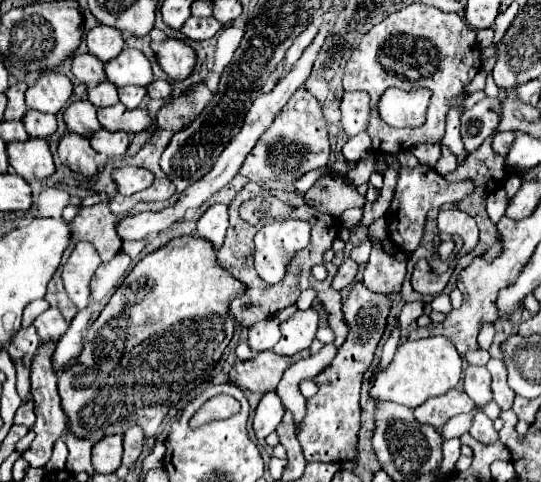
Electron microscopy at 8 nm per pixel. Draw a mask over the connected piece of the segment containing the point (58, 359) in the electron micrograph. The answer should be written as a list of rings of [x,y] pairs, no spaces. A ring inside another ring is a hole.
[[[91,302],[85,312],[79,312],[79,318],[75,318],[75,324],[73,324],[73,330],[69,330],[63,340],[59,342],[59,350],[55,352],[53,356],[53,372],[57,375],[62,372],[63,364],[67,360],[71,360],[75,354],[81,352],[81,338],[83,338],[83,328],[89,324],[89,318],[91,318],[91,312],[93,312],[93,306],[95,302]]]

